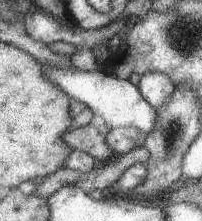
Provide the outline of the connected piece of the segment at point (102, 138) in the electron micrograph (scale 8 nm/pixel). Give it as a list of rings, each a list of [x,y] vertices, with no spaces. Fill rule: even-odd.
[[[106,123],[95,127],[93,124],[73,127],[63,135],[65,141],[74,150],[81,150],[94,157],[99,164],[109,161],[113,155],[113,147],[108,143],[111,127]]]

